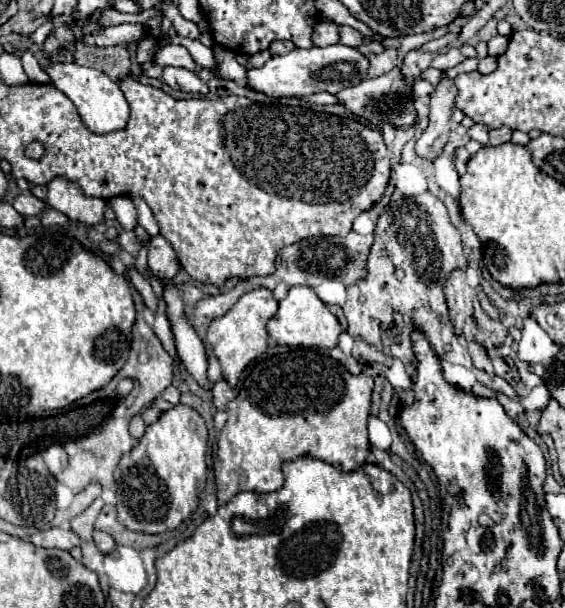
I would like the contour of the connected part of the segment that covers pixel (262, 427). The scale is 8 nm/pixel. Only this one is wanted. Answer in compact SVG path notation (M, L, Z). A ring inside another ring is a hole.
M294 347L286 353L258 359L250 365L248 375L244 377L242 389L234 401L228 403L226 413L228 421L218 437L216 451L216 491L218 503L228 503L240 491L270 493L278 491L284 485L282 463L292 461L302 455L312 455L334 465L340 471L358 469L368 455L368 415L370 415L370 397L374 381L370 375L352 375L348 369L334 361L328 353L316 349Z

